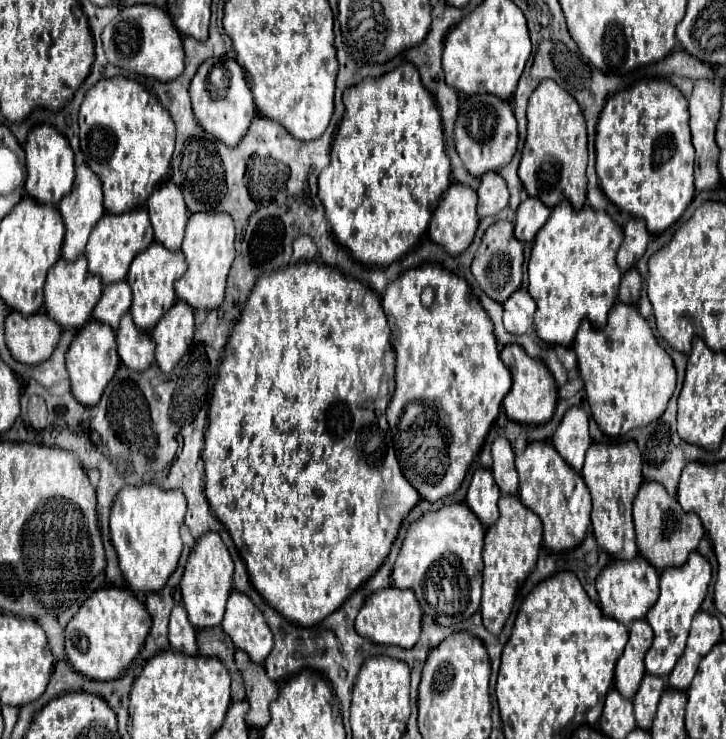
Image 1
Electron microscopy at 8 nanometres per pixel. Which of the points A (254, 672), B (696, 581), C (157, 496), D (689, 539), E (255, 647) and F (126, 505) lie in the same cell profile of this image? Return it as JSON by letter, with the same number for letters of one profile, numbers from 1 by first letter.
{"A":1,"B":2,"C":3,"D":4,"E":5,"F":3}

